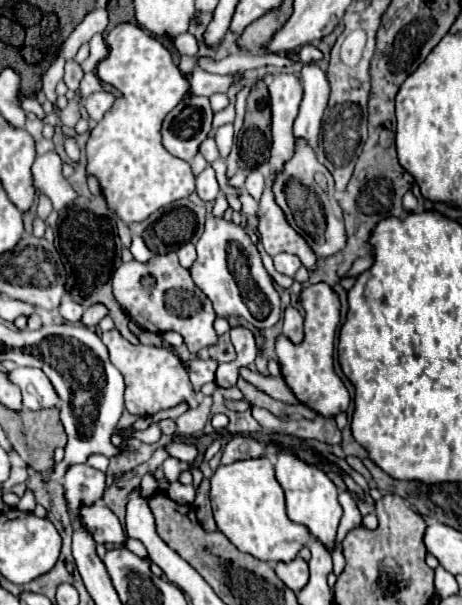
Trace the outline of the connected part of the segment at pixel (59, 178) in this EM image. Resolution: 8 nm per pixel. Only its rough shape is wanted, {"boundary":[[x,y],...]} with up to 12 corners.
{"boundary":[[55,152],[37,156],[35,188],[65,208],[77,192],[63,178]]}

